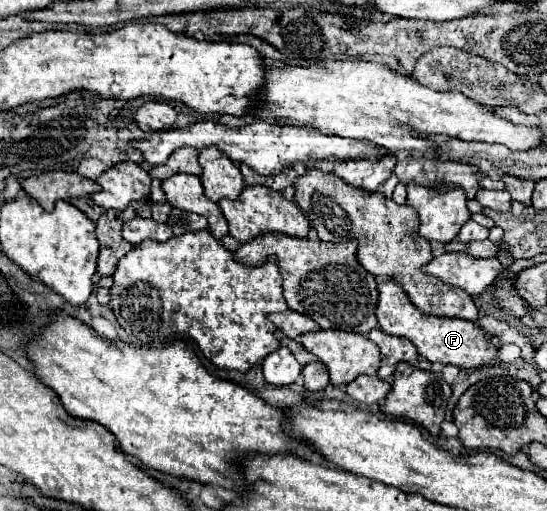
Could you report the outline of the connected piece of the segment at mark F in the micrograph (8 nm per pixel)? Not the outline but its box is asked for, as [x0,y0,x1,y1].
[377,280,499,368]

